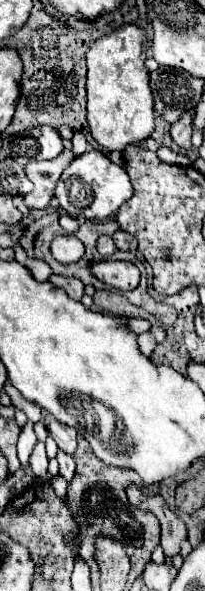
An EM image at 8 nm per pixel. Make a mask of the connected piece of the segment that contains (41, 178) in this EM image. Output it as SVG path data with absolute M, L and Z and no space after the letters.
M63 151L59 157L51 161L35 161L25 167L27 177L35 185L35 189L25 195L25 205L29 209L45 209L49 205L55 193L55 185L63 169L71 163L71 159L75 159L75 155L71 151Z

